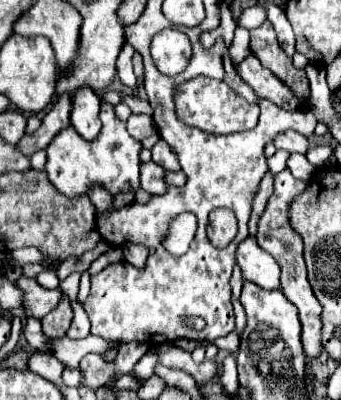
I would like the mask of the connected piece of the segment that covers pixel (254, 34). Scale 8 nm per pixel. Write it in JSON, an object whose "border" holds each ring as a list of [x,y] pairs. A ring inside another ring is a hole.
{"border":[[[267,20],[265,24],[251,30],[251,50],[257,54],[261,64],[269,68],[279,80],[289,84],[295,96],[307,100],[309,98],[309,80],[305,70],[293,66],[293,60],[279,48],[273,24]]]}

